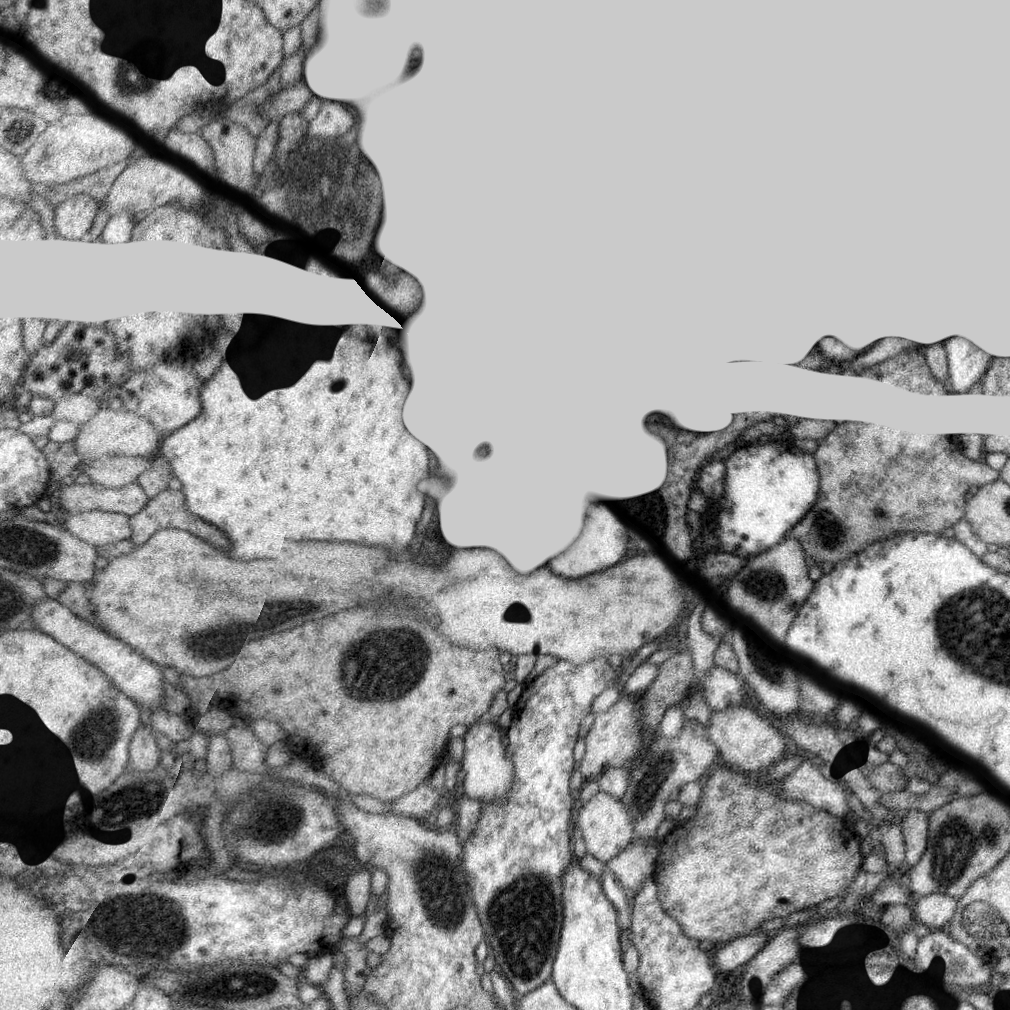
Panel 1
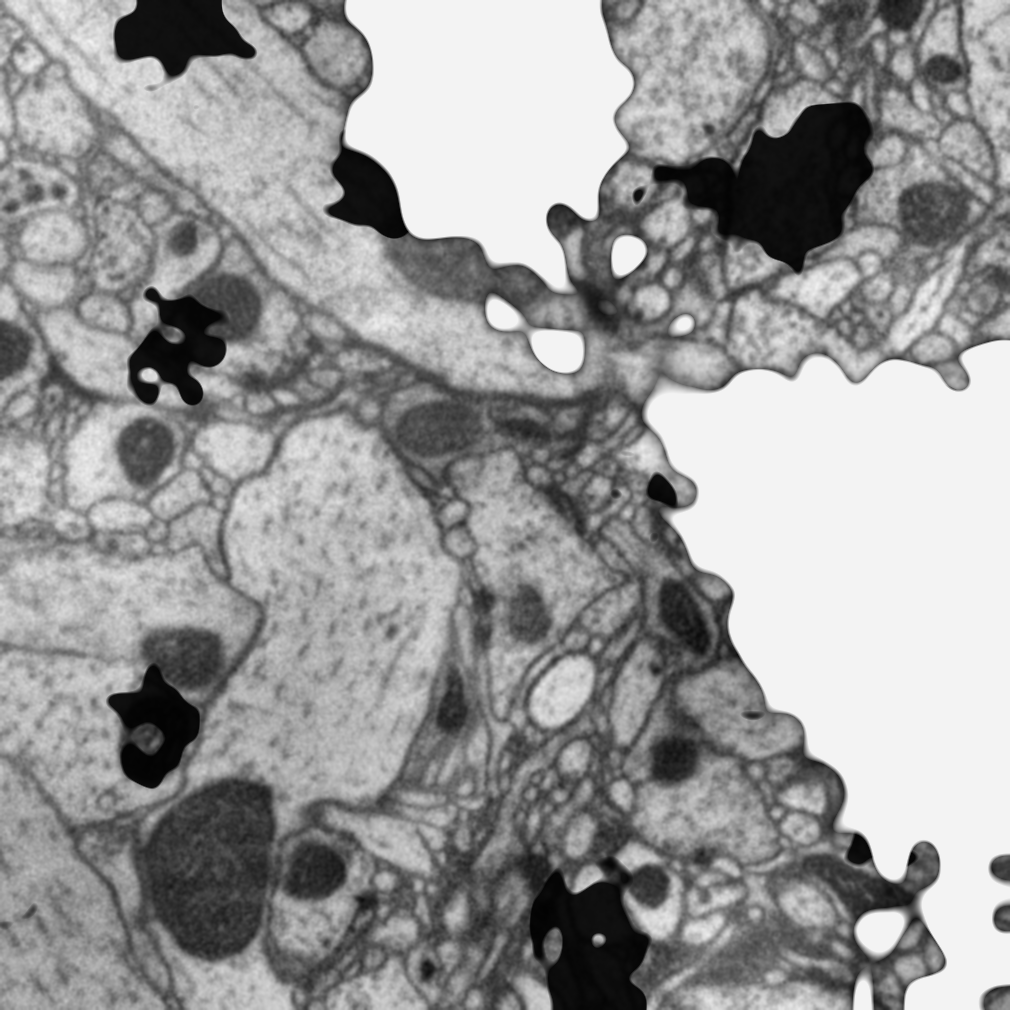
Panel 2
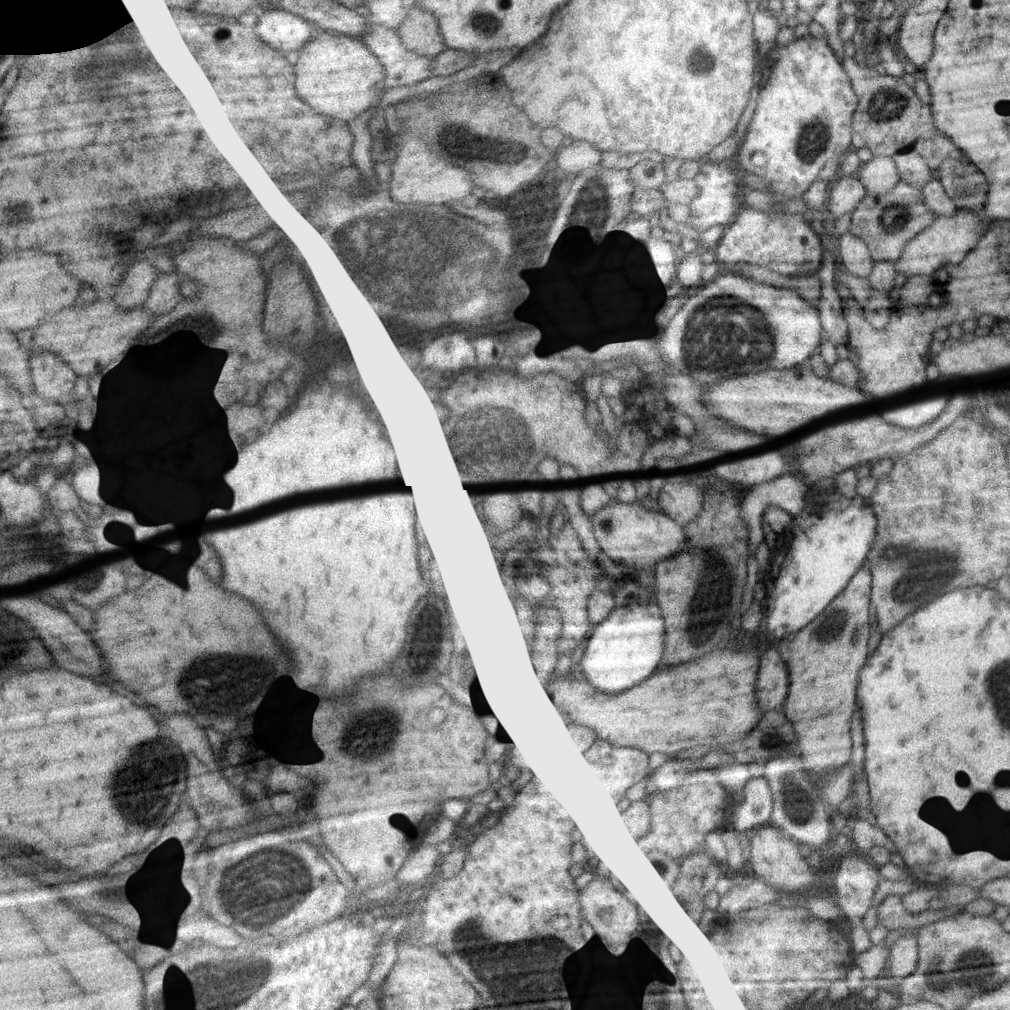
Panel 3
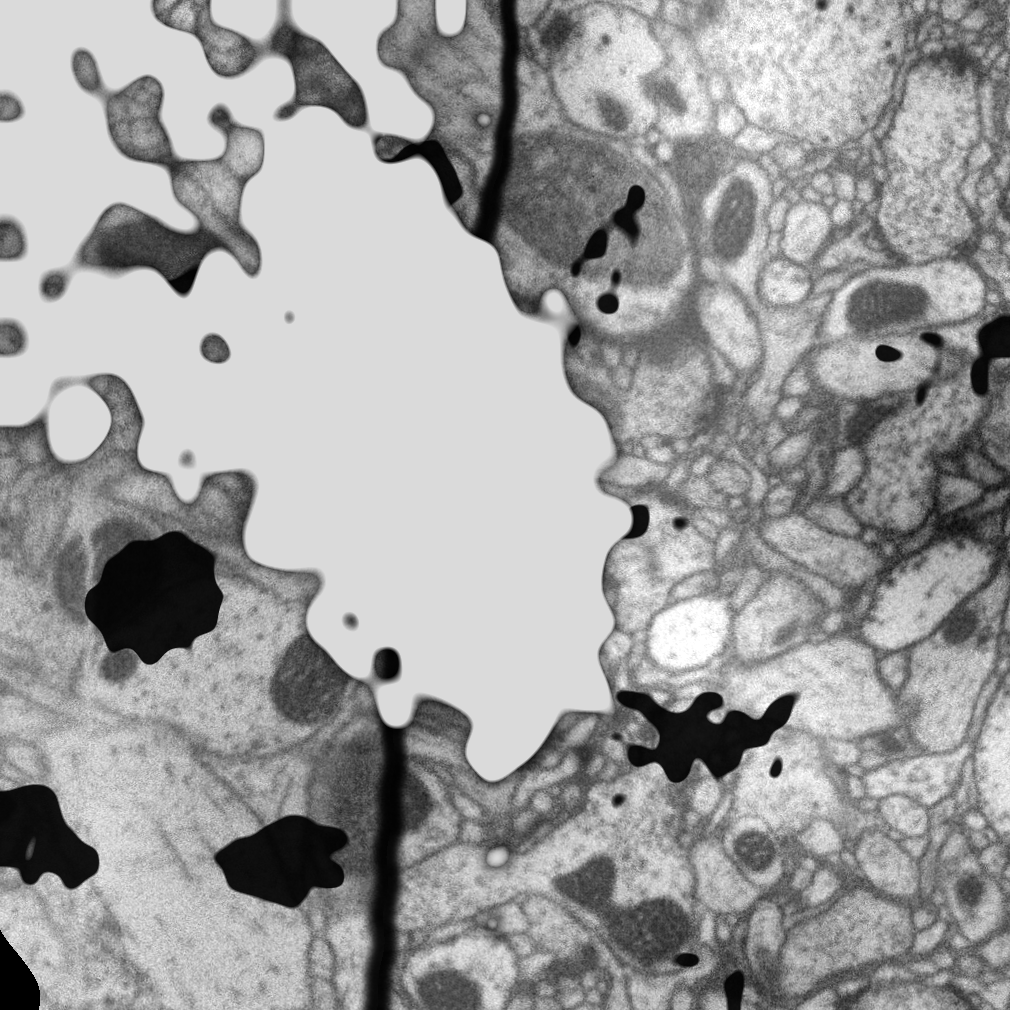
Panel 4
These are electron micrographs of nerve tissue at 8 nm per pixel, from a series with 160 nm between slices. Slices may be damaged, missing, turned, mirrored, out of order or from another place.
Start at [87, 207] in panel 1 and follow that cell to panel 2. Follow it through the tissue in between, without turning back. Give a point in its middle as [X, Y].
[106, 311]

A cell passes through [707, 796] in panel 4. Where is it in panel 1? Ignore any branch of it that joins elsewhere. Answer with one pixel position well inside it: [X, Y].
[613, 738]

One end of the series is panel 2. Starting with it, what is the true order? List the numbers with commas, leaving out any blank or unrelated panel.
2, 4, 3, 1

